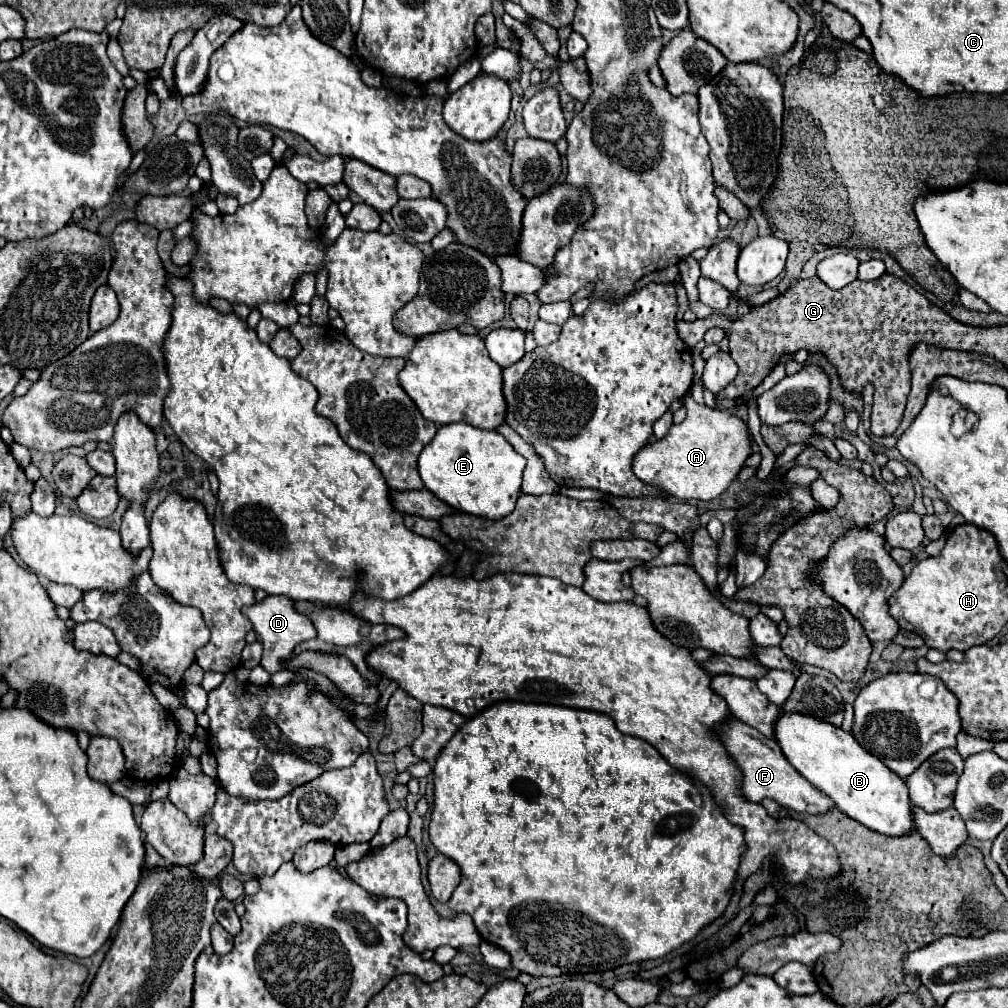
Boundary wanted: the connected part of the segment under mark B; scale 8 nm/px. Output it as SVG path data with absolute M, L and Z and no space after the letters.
M782 711L774 725L774 739L788 763L816 789L826 793L844 815L884 835L904 835L914 827L904 781L888 771L880 759L864 751L848 731L810 715L786 711Z

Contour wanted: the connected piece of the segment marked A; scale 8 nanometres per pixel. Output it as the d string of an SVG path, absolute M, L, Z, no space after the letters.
M686 397L684 405L688 409L686 419L680 425L672 425L662 439L648 441L638 451L638 455L634 455L632 471L640 481L654 485L654 487L660 487L660 491L664 491L672 497L678 497L682 501L688 501L688 499L712 501L720 493L726 491L726 487L732 483L732 479L744 467L744 461L750 457L750 433L748 433L748 427L742 419L738 419L726 411L698 405L698 403L694 403L692 397Z

